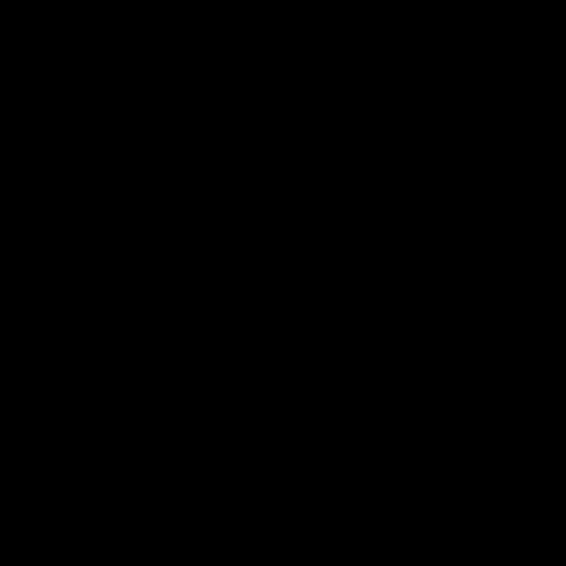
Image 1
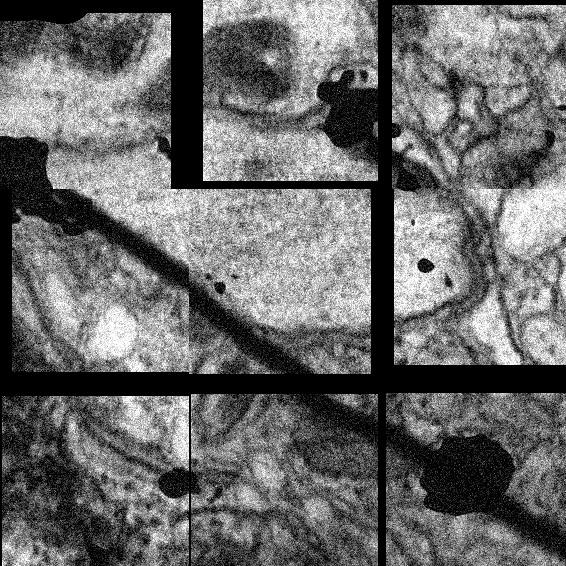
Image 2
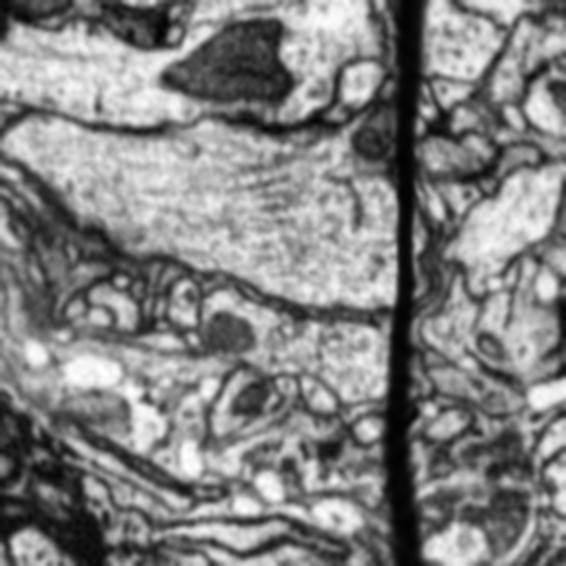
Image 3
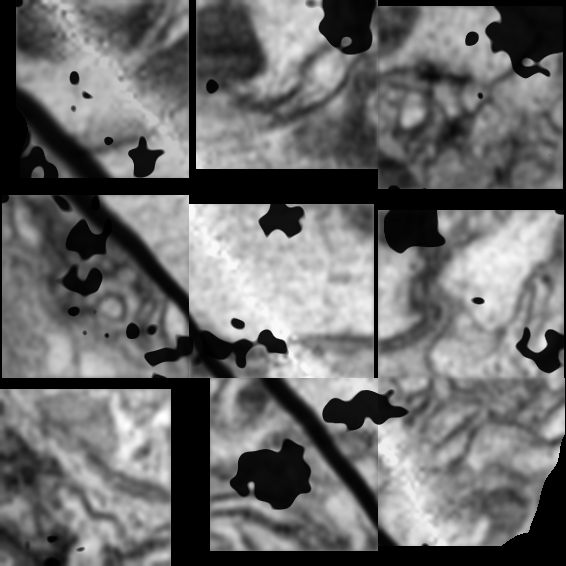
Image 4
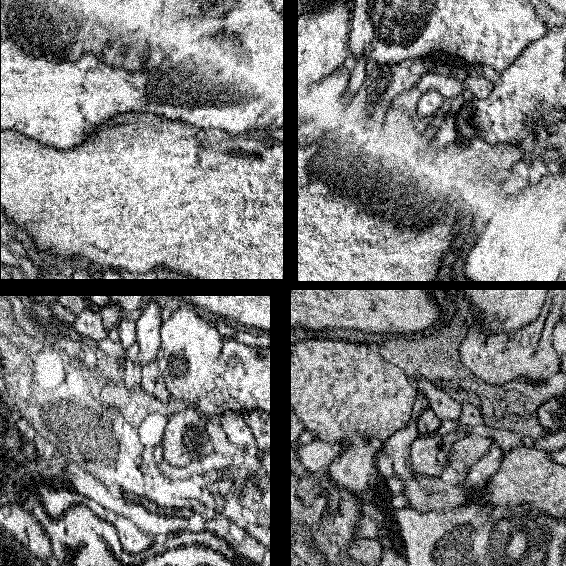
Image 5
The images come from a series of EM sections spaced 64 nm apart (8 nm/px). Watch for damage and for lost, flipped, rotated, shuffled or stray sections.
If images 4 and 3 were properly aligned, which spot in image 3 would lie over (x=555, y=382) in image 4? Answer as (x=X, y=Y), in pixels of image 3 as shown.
(x=537, y=404)

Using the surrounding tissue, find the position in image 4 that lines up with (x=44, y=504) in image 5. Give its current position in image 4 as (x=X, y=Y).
(x=35, y=497)

